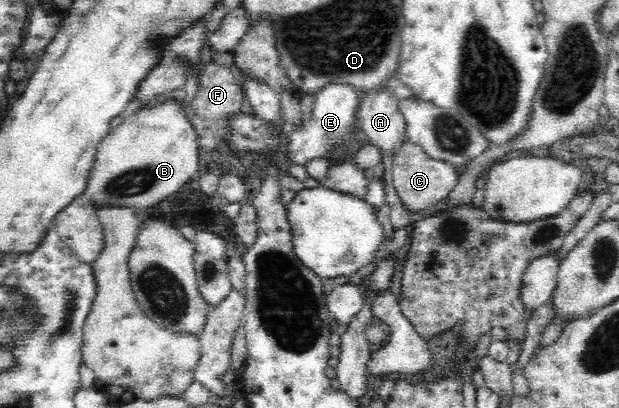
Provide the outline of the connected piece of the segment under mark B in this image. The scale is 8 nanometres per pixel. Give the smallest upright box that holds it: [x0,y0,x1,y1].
[82,99,199,212]

